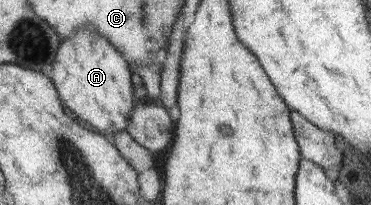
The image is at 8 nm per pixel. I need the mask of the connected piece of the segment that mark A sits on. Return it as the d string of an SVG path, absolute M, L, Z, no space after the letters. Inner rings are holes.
M88 29L76 31L68 41L60 43L56 52L50 79L66 109L76 114L76 119L92 125L105 136L125 131L132 109L137 104L137 95L130 83L132 72L127 61L108 45L106 39Z

